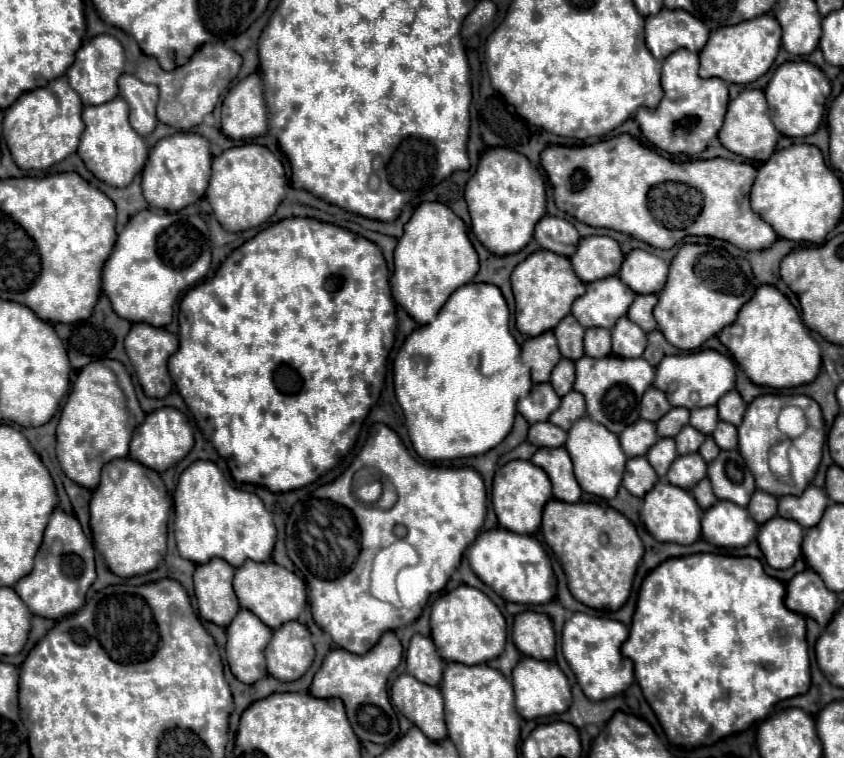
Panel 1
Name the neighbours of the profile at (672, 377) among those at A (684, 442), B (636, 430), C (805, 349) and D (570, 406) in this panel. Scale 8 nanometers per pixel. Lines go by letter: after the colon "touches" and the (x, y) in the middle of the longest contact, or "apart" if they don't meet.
A: apart
B: apart
C: touches (733, 361)
D: apart

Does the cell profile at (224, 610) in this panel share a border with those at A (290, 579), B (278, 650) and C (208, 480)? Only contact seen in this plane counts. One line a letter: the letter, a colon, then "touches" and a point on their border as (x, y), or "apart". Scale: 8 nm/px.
A: touches (233, 589)
B: apart
C: touches (219, 557)

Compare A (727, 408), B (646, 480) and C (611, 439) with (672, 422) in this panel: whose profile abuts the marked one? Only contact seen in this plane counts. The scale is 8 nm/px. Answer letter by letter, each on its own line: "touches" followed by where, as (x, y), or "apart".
A: apart
B: apart
C: apart

